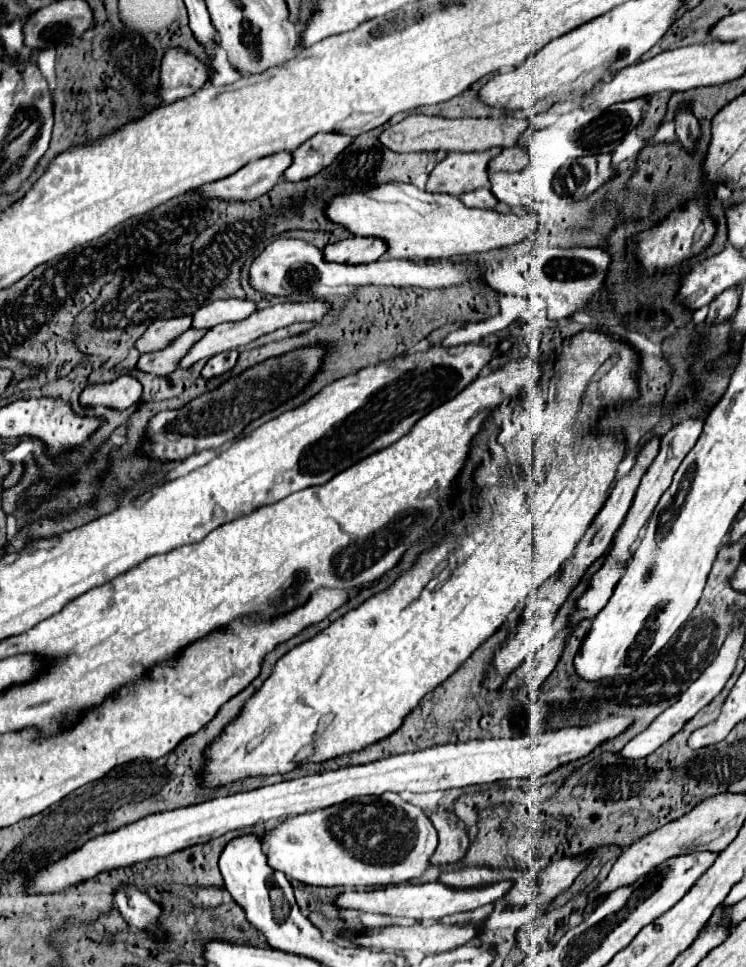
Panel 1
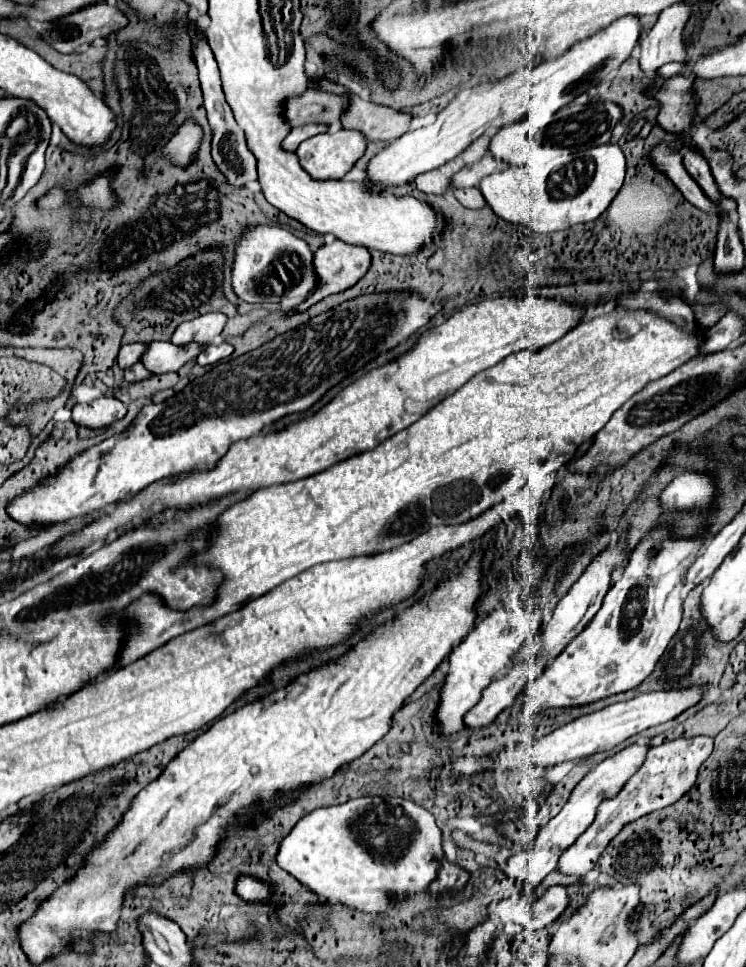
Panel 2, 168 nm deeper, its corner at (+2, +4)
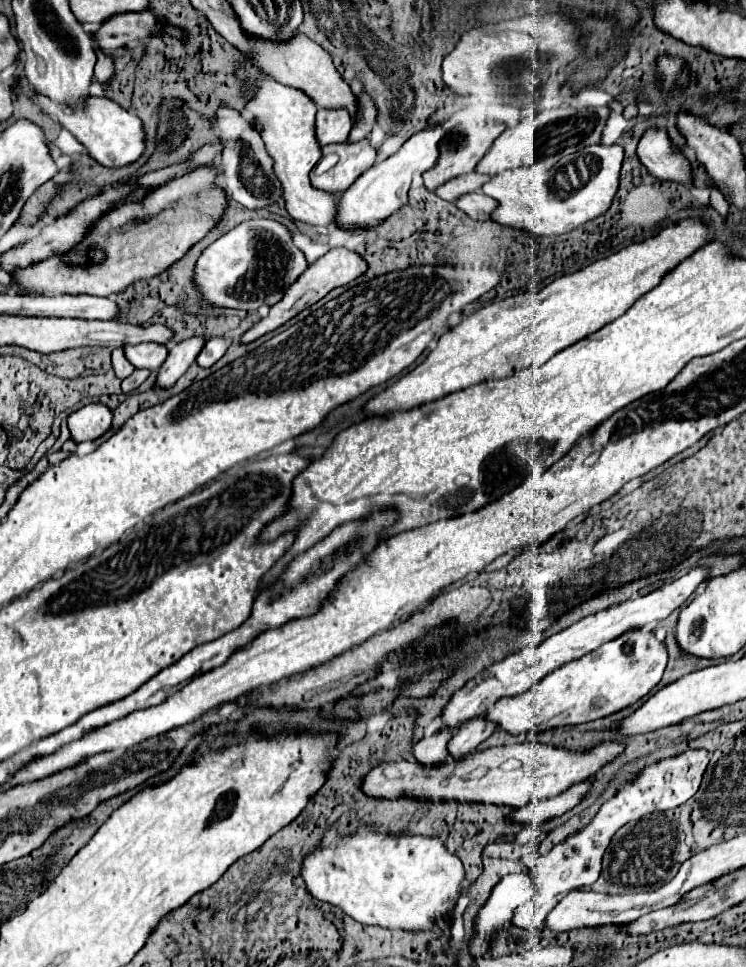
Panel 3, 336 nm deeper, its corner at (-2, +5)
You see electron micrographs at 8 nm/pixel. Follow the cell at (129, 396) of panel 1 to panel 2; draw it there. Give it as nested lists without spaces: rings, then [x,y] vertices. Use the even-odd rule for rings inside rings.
[[[99,396],[89,404],[73,406],[73,422],[87,428],[109,426],[127,414],[127,406],[113,396]]]

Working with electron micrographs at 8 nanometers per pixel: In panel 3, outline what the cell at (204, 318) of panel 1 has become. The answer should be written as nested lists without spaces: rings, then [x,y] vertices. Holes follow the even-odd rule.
[[[203,337],[185,339],[181,343],[175,343],[169,349],[167,359],[159,367],[155,389],[171,389],[179,381],[179,377],[189,369],[189,365],[195,361],[195,357],[199,355],[203,343],[205,343]]]

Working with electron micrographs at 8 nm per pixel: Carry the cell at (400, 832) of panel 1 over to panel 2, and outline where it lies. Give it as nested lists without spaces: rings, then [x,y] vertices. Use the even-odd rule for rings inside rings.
[[[363,796],[305,814],[281,840],[277,864],[305,888],[363,912],[383,912],[389,898],[425,890],[443,860],[441,830],[425,808],[405,798]]]

